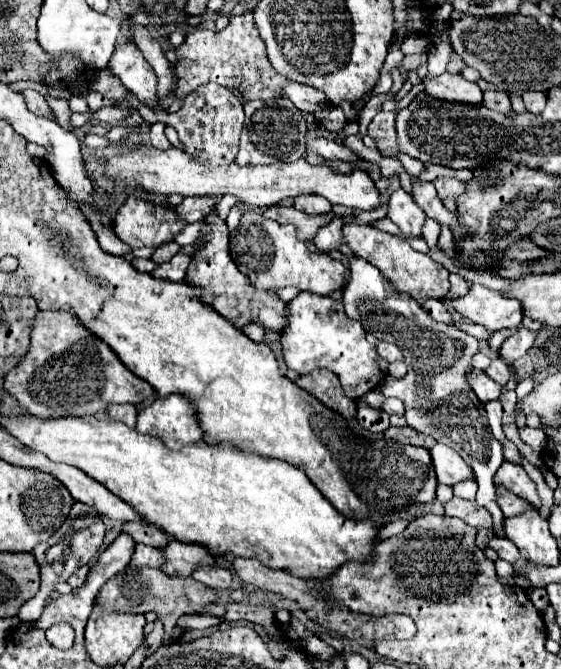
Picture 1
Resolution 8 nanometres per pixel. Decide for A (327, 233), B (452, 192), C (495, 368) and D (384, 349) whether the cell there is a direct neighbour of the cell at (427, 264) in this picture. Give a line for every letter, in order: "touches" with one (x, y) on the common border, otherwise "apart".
A: touches (342, 234)
B: apart
C: apart
D: apart

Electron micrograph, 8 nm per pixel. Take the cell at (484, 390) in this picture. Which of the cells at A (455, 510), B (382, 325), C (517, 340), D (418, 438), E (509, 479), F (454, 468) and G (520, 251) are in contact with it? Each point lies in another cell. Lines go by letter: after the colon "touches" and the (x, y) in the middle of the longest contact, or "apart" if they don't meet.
A: apart
B: touches (467, 376)
C: apart
D: apart
E: apart
F: apart
G: apart

